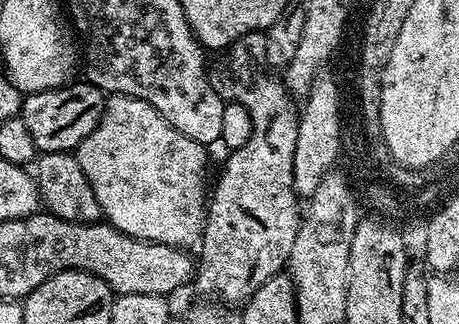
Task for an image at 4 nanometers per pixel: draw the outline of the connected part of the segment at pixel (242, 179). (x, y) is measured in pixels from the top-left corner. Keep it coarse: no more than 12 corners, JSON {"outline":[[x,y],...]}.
{"outline":[[247,40],[208,78],[250,111],[206,201],[200,293],[243,306],[300,230],[301,122]]}

